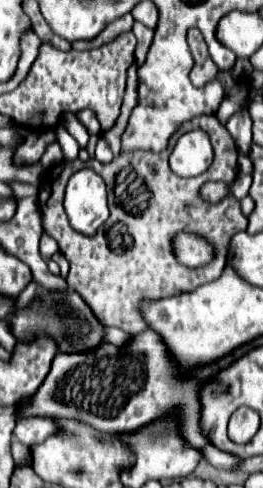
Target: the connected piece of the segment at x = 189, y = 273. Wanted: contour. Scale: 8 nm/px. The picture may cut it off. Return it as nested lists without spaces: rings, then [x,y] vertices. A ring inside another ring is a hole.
[[[199,116],[199,118],[193,118],[193,120],[185,122],[179,128],[177,136],[181,136],[183,132],[189,132],[189,130],[197,130],[197,128],[205,130],[209,134],[213,150],[215,150],[215,158],[213,158],[213,166],[209,170],[205,170],[201,176],[195,176],[195,178],[181,178],[181,176],[175,176],[171,172],[171,168],[169,168],[169,152],[171,152],[171,148],[167,148],[167,150],[163,150],[159,154],[153,154],[153,152],[119,154],[109,164],[101,164],[95,158],[91,158],[87,162],[81,162],[81,160],[61,162],[61,164],[57,164],[57,166],[53,166],[49,170],[51,178],[49,178],[49,184],[43,186],[41,202],[39,202],[41,212],[43,212],[43,232],[47,236],[55,238],[55,242],[59,244],[59,252],[69,260],[69,266],[71,266],[71,270],[67,274],[69,288],[73,288],[89,304],[89,308],[95,312],[97,320],[103,326],[115,326],[115,328],[121,328],[127,334],[137,334],[137,332],[145,330],[147,324],[143,322],[143,318],[139,314],[139,300],[141,298],[153,298],[153,300],[169,298],[169,296],[177,296],[177,294],[183,294],[183,292],[193,292],[195,288],[199,288],[205,282],[213,282],[223,272],[225,254],[227,254],[227,246],[229,246],[231,236],[235,232],[241,232],[241,230],[247,228],[247,218],[243,216],[241,206],[239,206],[239,202],[233,196],[221,200],[219,204],[201,202],[197,192],[199,192],[201,184],[205,184],[207,180],[221,180],[221,182],[227,182],[227,184],[231,184],[235,180],[235,176],[237,176],[237,148],[233,144],[231,134],[225,132],[225,128],[219,124],[219,120],[215,116]],[[81,168],[93,168],[97,174],[103,176],[103,180],[107,184],[111,216],[97,230],[95,236],[85,236],[85,234],[79,234],[77,230],[73,230],[69,226],[67,214],[63,210],[63,192],[65,192],[67,180],[69,180],[69,176],[73,172],[77,172]],[[181,230],[197,232],[197,234],[205,236],[209,242],[213,242],[213,246],[217,250],[217,260],[211,262],[209,266],[203,266],[203,268],[197,268],[197,270],[183,268],[173,258],[173,252],[171,252],[171,238],[177,232],[181,232]]]

